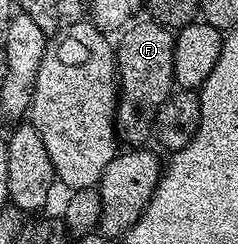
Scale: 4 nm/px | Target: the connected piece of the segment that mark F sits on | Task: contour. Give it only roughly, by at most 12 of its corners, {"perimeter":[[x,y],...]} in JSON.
{"perimeter":[[173,29],[115,45],[116,135],[144,146],[174,91]]}

